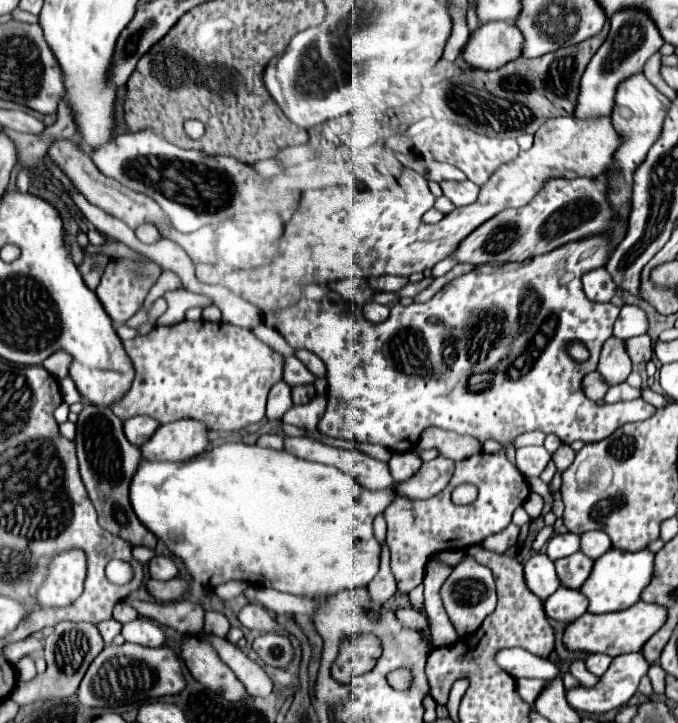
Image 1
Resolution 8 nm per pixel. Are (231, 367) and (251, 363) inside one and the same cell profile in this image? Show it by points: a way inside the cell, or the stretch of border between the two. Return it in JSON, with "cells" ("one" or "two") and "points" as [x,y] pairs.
{"cells":"one","points":[[241,360]]}

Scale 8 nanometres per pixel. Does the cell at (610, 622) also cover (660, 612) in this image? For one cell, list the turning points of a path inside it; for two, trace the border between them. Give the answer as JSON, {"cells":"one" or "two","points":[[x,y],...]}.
{"cells":"one","points":[[622,630],[637,618]]}

